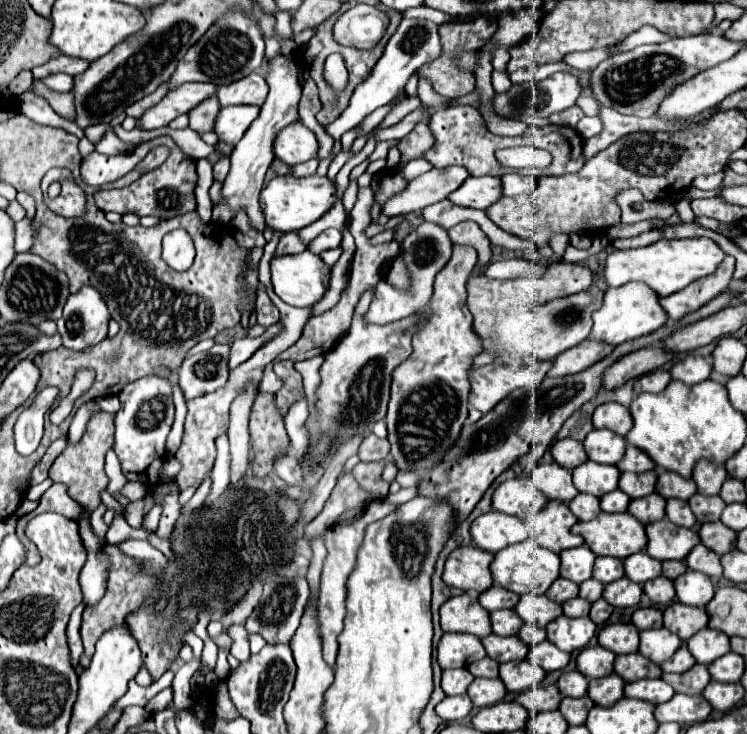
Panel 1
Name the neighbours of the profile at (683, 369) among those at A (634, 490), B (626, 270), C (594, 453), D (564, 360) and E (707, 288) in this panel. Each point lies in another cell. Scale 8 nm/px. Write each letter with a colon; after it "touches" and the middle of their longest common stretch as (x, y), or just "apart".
A: apart
B: apart
C: apart
D: apart
E: apart

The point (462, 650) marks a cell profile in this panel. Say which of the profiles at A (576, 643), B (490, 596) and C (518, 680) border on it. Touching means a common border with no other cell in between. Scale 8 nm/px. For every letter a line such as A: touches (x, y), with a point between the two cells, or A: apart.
A: apart
B: apart
C: apart

